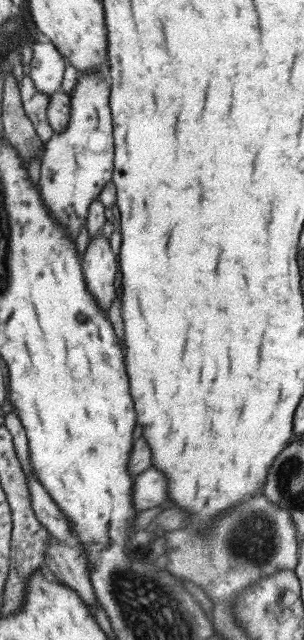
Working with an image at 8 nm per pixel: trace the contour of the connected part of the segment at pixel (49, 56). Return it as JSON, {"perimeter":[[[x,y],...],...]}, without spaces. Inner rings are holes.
{"perimeter":[[[46,40],[32,43],[31,51],[27,78],[34,83],[37,91],[49,97],[55,90],[60,89],[64,59],[56,47]]]}

